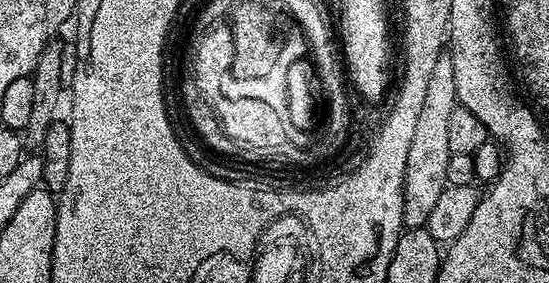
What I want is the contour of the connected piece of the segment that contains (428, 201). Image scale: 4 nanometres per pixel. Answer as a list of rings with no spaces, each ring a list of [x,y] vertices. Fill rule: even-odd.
[[[442,53],[435,61],[435,69],[427,81],[427,94],[423,109],[415,121],[415,133],[411,136],[411,149],[407,153],[405,170],[405,227],[425,227],[439,201],[439,193],[447,186],[447,161],[451,155],[448,126],[451,113],[458,106],[455,93],[455,65],[452,54]]]

